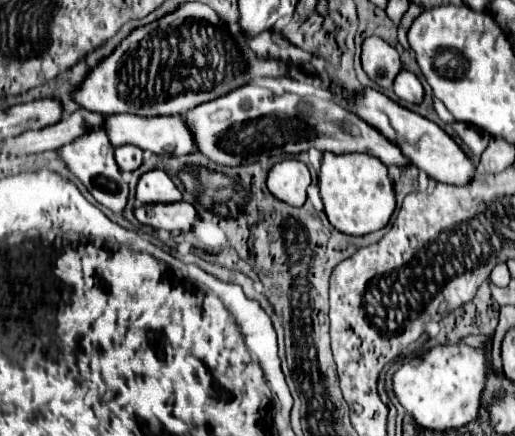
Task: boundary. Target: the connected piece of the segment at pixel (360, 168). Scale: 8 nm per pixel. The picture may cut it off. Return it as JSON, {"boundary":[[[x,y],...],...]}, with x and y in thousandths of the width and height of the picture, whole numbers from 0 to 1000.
{"boundary":[[[629,356],[621,388],[621,443],[637,507],[668,539],[715,539],[753,516],[769,456],[750,383],[718,356]]]}

